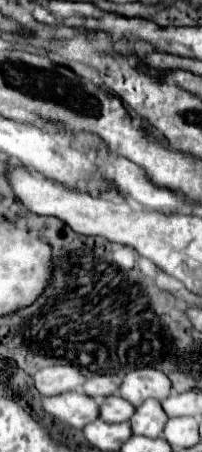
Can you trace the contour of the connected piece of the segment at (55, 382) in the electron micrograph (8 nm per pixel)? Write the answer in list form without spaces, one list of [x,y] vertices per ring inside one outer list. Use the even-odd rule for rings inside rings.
[[[49,366],[39,370],[33,378],[35,378],[35,388],[41,392],[41,396],[55,396],[79,390],[85,382],[81,372],[73,366]]]

